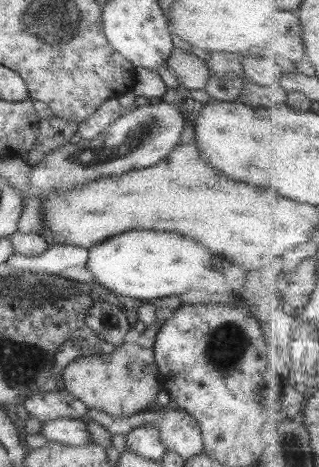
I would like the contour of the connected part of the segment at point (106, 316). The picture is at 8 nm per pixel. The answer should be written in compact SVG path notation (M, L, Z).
M106 301L95 302L93 307L88 309L85 324L99 339L114 346L124 343L123 339L130 328L125 313L118 306Z

